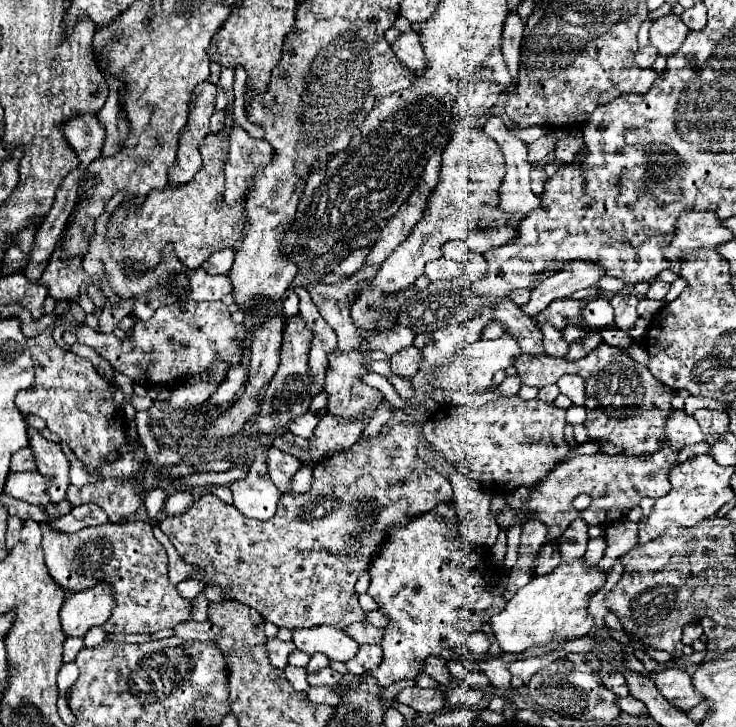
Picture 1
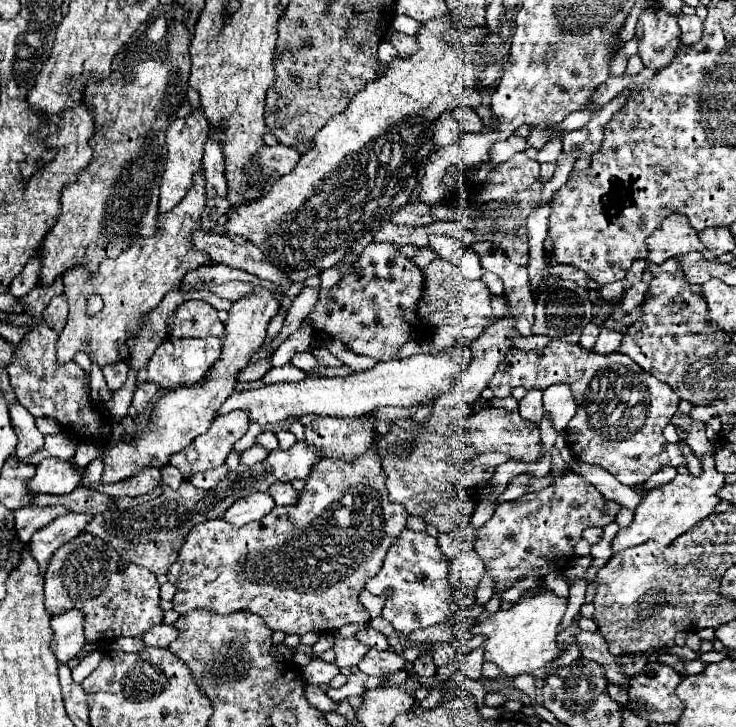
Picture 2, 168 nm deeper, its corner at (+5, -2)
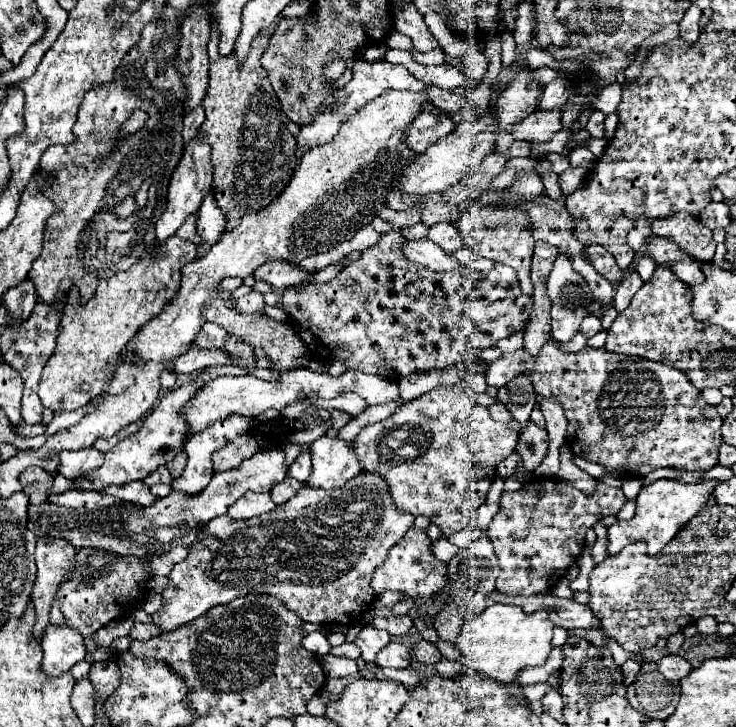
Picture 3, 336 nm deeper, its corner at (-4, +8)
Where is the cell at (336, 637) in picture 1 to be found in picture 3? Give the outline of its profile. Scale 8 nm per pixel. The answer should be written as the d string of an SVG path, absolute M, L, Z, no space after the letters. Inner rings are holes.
M366 625L366 627L358 633L358 637L354 639L354 643L360 647L362 659L364 659L366 663L370 663L370 661L376 659L376 655L382 651L382 647L386 647L386 645L390 643L390 639L392 639L392 637L390 637L386 631L380 631L380 629L372 627L372 625Z

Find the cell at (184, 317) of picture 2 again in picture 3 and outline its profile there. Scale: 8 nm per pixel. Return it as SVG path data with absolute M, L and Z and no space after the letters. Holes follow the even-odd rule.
M224 279L222 281L222 287L220 291L214 295L214 299L208 301L206 309L204 309L204 319L206 321L212 321L212 323L218 323L220 327L224 327L228 333L234 333L234 337L242 337L242 341L246 341L248 345L254 345L254 347L262 347L268 357L274 361L274 366L271 371L280 373L280 371L288 371L288 369L296 369L296 367L302 367L306 365L308 361L308 351L306 347L302 345L302 339L298 337L298 333L292 329L292 325L284 323L284 321L276 321L272 319L266 313L263 315L254 314L254 315L243 315L230 309L224 301L222 301L222 293L224 291L232 291L240 287L240 279Z

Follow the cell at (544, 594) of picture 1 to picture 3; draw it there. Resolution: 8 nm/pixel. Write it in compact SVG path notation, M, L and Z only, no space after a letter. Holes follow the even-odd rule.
M490 605L482 615L466 621L454 641L460 657L458 661L466 671L484 673L496 681L512 683L516 675L528 665L542 665L552 651L552 631L554 625L548 619L548 611L538 611L532 615L522 613L518 607L510 605Z

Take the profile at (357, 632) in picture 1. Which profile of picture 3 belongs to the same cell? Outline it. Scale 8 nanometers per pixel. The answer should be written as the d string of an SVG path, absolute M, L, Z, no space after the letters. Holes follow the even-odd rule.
M384 615L384 617L376 617L372 625L388 631L392 637L400 637L412 629L412 619L408 615Z

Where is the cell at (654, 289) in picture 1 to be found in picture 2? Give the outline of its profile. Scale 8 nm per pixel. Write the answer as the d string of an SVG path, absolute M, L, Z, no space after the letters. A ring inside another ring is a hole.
M637 283L633 287L629 287L625 291L625 297L621 299L621 307L625 313L637 313L641 309L641 303L645 301L645 293L647 293L647 283Z

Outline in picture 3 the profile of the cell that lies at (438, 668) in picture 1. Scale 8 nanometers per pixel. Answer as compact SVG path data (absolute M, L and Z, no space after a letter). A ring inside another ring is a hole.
M422 639L422 641L418 641L418 643L414 645L414 655L416 655L416 659L422 661L422 663L438 663L438 661L442 659L438 647L436 647L434 643L426 641L426 639Z

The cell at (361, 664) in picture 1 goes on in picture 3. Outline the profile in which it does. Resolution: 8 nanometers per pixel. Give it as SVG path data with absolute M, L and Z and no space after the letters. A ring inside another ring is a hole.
M388 643L376 657L378 667L392 667L392 669L404 669L410 667L410 651L402 643Z

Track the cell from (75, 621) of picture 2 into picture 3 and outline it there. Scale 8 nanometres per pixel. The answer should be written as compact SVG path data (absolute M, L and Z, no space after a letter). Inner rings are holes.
M48 625L42 639L42 651L42 671L46 675L62 675L86 657L84 639L78 635L78 631L74 633L74 629L66 629L64 625Z

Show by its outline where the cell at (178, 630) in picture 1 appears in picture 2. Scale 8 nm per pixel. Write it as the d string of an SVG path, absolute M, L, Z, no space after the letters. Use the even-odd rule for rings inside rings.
M159 623L157 627L151 627L149 631L145 631L141 639L145 641L145 645L151 645L151 647L169 647L169 643L177 639L177 631L173 631L173 625Z

